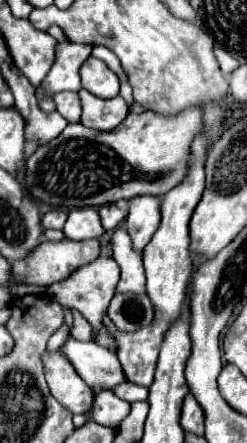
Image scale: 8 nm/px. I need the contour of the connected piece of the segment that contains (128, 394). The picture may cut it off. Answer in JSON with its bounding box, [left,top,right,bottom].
[112,382,148,402]

